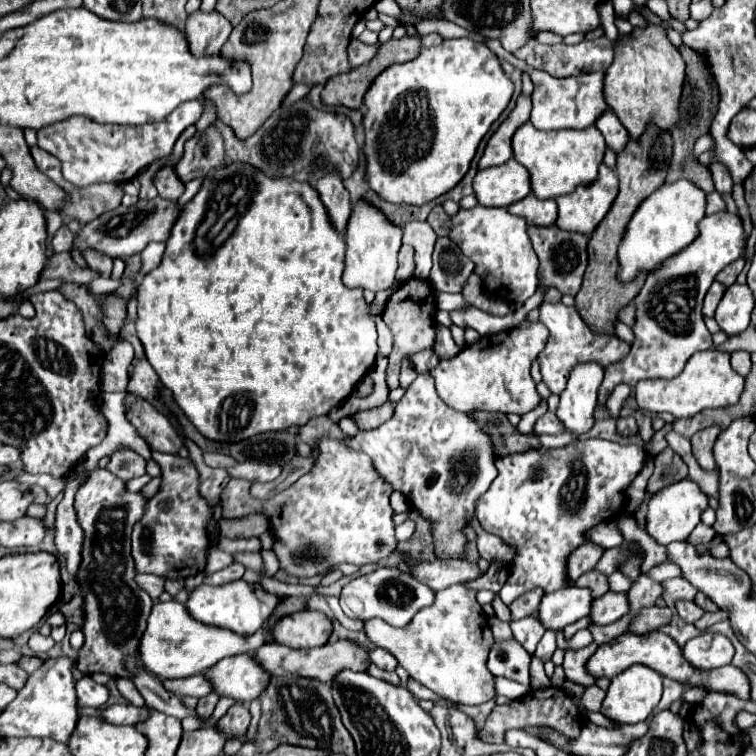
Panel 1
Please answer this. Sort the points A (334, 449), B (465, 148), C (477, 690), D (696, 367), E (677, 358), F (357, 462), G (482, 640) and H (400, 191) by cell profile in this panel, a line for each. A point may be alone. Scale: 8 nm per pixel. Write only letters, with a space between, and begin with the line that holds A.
A F
B H
C G
D
E

